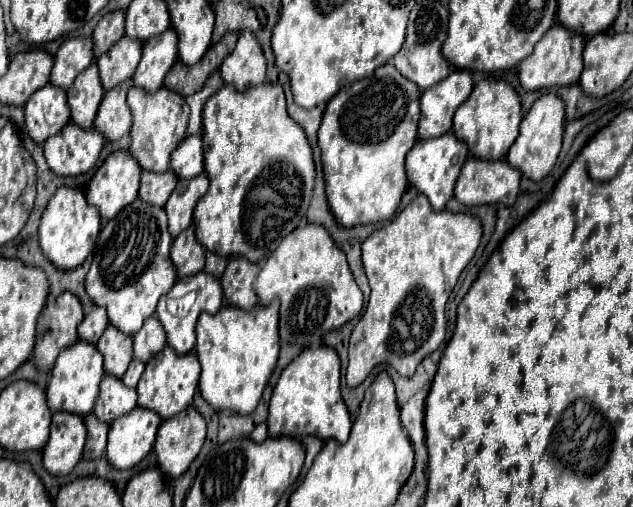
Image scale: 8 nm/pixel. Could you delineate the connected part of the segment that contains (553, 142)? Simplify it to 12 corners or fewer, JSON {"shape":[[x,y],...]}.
{"shape":[[540,96],[506,156],[534,182],[560,154],[564,102]]}

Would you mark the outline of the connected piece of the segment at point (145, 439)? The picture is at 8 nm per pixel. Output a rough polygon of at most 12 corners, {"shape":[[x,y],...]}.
{"shape":[[146,408],[114,420],[106,452],[116,470],[152,450],[160,416]]}

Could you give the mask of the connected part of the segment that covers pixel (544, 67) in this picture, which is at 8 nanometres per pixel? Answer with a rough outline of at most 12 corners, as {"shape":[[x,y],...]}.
{"shape":[[554,24],[522,60],[526,92],[578,84],[584,38]]}

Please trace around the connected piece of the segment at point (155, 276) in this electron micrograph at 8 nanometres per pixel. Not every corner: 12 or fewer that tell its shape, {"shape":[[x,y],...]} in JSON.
{"shape":[[164,208],[104,222],[86,292],[136,334],[176,282]]}

